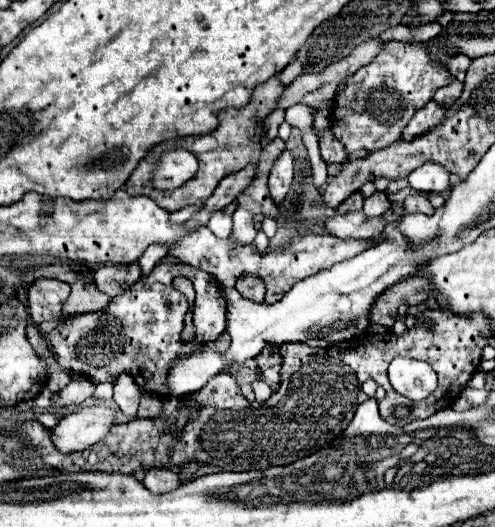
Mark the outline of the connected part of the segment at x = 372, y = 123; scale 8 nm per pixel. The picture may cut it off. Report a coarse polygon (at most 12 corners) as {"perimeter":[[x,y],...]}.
{"perimeter":[[386,42],[332,106],[332,134],[374,152],[454,76],[428,42]]}

